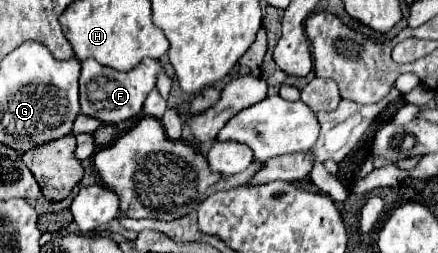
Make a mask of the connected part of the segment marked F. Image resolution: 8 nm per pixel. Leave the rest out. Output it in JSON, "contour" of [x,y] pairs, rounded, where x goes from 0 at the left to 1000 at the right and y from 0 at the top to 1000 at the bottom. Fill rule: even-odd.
{"contour":[[[201,229],[187,245],[187,300],[183,300],[183,411],[187,451],[233,474],[237,490],[283,482],[301,458],[315,458],[338,364],[347,364],[356,332],[356,300],[365,285],[365,245],[347,229],[329,229],[320,261],[297,285],[269,285],[247,261],[224,253],[219,237]]]}

